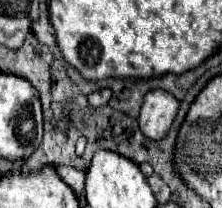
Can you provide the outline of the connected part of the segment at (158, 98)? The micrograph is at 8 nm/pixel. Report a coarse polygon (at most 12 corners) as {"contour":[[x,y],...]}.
{"contour":[[166,90],[144,96],[138,116],[150,140],[166,136],[178,100]]}

